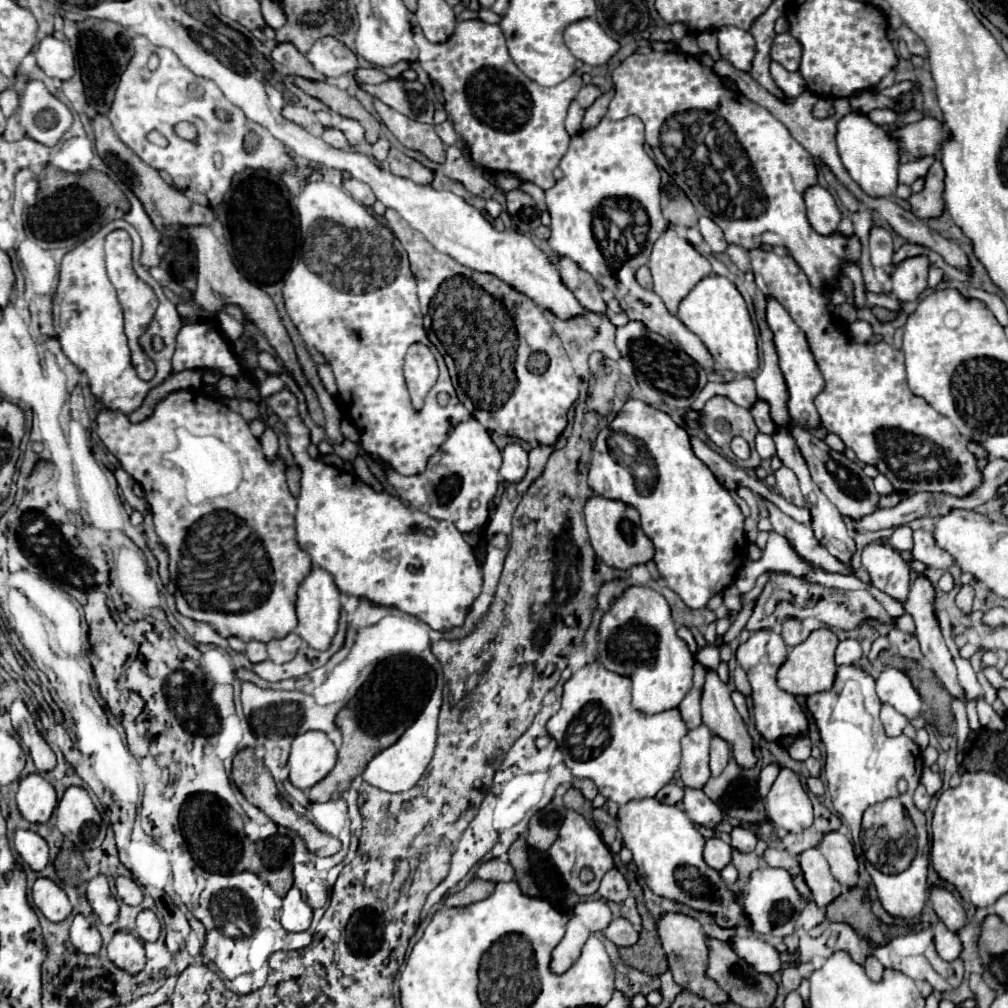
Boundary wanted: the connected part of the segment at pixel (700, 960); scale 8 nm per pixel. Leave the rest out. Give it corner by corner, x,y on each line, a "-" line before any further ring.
666,914
658,922
658,934
660,934
662,946
664,946
666,956
668,956
670,972
674,974
674,980
682,988
702,996
704,1000
708,1000
712,1004
728,1002
728,994
714,980
710,980
706,976
706,970
708,970
708,942
706,942
706,936
702,934
702,926
694,918
684,916
684,914

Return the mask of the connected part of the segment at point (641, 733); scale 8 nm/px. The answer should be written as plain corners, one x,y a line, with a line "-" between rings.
598,660
580,668
566,684
562,708
548,720
548,732
558,742
564,764
576,778
590,778
600,794
620,806
656,796
680,764
680,740
688,732
678,710
646,718
630,704
632,682
608,672

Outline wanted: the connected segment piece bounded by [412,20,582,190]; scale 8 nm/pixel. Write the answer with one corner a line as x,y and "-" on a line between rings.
412,20
412,36
420,50
418,62
428,72
432,82
438,82
442,88
444,108
448,112
448,120
454,124
460,140
466,144
470,154
470,164
482,172
486,180
492,180
496,172
510,172
512,176
532,182
542,190
548,190
556,184
552,170
560,164
564,152
568,150
570,134
564,128
564,118
570,102
582,88
582,78
572,74
568,80
558,86
544,88
524,76
518,66
512,62
504,34
498,24
486,24
482,20
464,20
456,24
456,30
446,42
430,42
424,38
422,28

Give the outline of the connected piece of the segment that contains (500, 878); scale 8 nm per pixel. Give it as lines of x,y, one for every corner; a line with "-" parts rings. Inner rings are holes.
492,858
478,868
478,878
490,880
490,882
508,882
514,878
514,870
508,862

